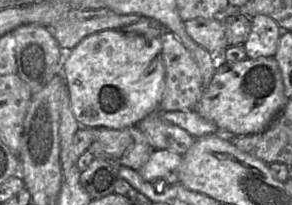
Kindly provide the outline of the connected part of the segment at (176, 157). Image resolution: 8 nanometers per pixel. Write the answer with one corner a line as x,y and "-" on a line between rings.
154,150
138,173
148,182
155,179
163,179
169,185
180,184
179,166
181,162
182,156
175,152

